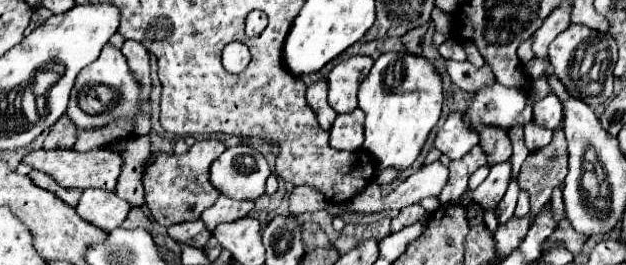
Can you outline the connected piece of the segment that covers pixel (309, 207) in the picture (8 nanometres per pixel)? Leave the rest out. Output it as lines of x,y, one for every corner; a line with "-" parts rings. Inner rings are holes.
295,187
293,193
289,195
289,211
299,215
305,211
321,211
326,209
327,201
321,197
319,191
311,189
311,187

